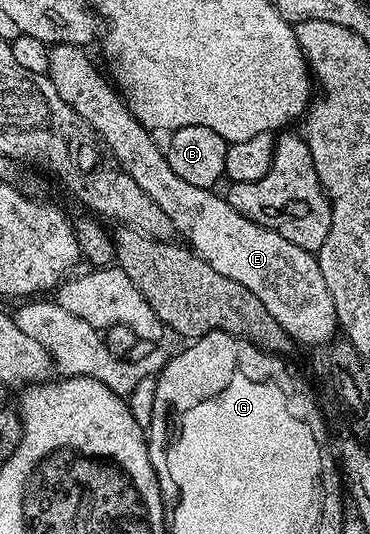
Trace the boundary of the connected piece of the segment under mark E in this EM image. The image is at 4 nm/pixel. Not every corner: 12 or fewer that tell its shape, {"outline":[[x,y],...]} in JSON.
{"outline":[[49,46],[60,99],[212,271],[295,342],[340,326],[317,256],[192,186],[83,46]]}

